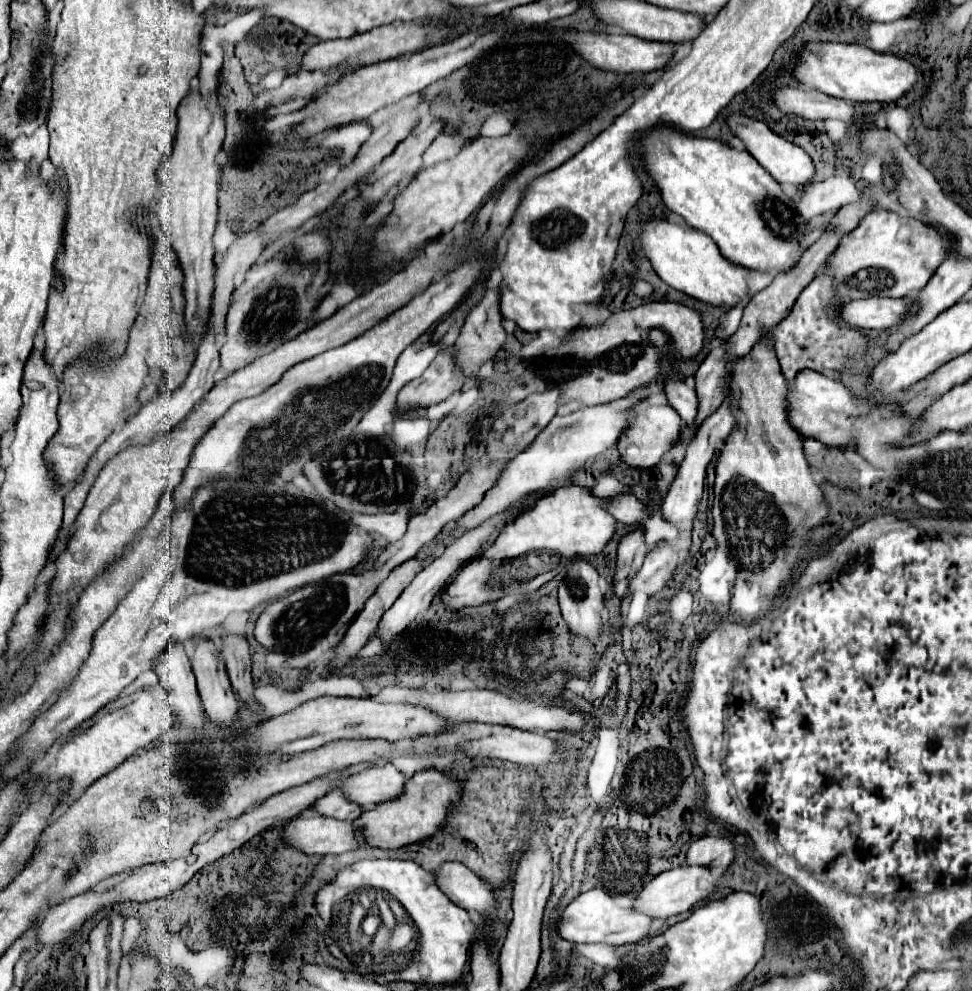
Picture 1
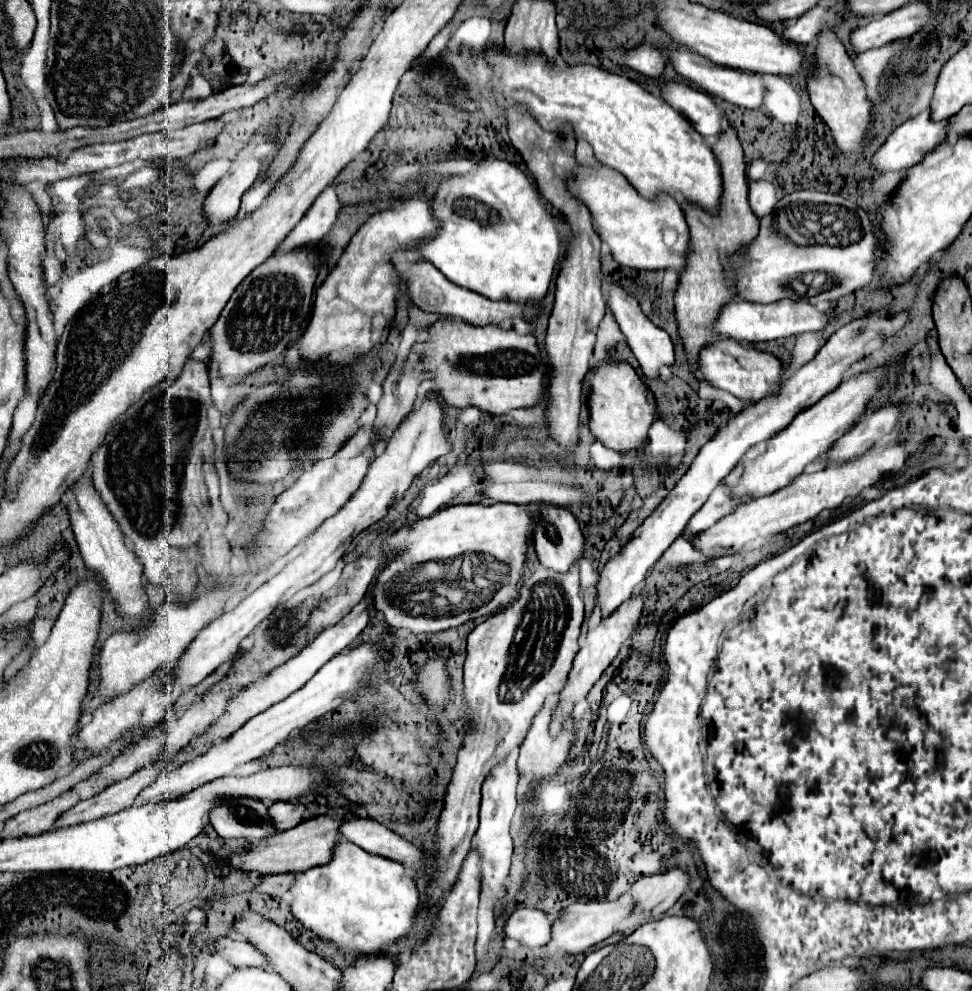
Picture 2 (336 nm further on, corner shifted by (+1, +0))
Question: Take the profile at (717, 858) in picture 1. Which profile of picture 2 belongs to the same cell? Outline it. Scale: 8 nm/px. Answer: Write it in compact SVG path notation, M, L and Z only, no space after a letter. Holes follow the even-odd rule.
M672 868L664 874L644 876L630 888L634 902L632 914L660 916L676 904L676 900L688 890L688 874L680 868Z

